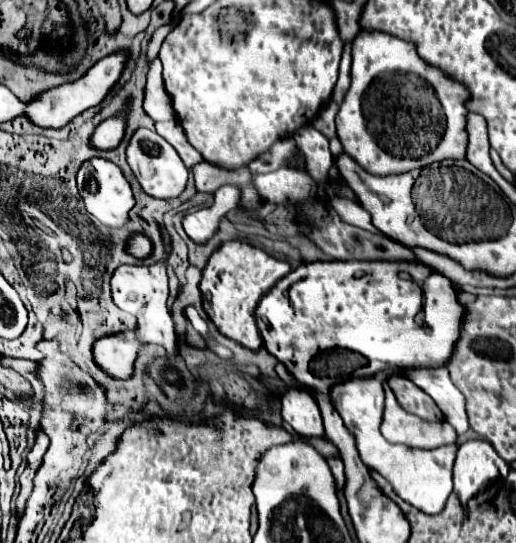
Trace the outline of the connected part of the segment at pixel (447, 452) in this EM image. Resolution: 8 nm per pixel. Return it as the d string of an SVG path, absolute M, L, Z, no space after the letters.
M377 374L365 380L347 380L337 388L331 388L333 406L337 408L349 432L355 436L361 460L371 470L379 472L405 502L409 502L417 510L423 510L425 514L439 514L449 494L453 492L453 464L457 458L459 444L455 442L433 450L417 450L405 444L387 442L379 430L381 408L383 408L383 382L387 380L387 376L389 374Z

